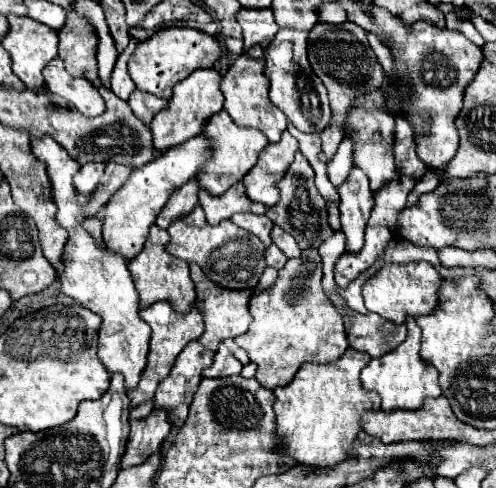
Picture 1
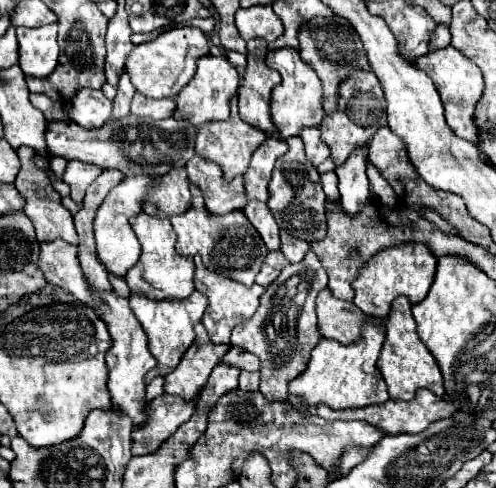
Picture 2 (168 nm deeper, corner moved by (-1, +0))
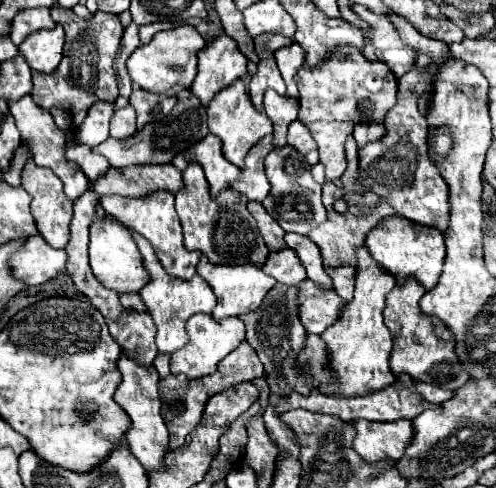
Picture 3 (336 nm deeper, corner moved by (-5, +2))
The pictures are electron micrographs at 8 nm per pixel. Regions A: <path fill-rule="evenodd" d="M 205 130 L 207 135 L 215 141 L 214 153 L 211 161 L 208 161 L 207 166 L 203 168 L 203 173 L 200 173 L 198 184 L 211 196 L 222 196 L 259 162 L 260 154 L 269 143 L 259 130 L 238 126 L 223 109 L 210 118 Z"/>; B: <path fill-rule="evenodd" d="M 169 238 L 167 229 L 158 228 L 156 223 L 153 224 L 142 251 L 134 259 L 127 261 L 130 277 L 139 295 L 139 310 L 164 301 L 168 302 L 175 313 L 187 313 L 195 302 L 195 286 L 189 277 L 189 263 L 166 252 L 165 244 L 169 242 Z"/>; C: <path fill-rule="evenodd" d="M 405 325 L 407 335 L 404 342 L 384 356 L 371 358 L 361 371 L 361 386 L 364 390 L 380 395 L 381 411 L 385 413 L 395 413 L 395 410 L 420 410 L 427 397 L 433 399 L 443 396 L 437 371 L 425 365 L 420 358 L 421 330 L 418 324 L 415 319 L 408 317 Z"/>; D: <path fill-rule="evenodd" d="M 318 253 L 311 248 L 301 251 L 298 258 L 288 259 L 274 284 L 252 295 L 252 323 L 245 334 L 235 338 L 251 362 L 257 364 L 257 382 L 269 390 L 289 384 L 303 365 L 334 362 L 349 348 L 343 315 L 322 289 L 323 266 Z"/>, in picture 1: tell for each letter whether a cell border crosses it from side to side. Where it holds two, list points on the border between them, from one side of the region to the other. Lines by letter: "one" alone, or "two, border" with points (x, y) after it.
A: one
B: one
C: one
D: one

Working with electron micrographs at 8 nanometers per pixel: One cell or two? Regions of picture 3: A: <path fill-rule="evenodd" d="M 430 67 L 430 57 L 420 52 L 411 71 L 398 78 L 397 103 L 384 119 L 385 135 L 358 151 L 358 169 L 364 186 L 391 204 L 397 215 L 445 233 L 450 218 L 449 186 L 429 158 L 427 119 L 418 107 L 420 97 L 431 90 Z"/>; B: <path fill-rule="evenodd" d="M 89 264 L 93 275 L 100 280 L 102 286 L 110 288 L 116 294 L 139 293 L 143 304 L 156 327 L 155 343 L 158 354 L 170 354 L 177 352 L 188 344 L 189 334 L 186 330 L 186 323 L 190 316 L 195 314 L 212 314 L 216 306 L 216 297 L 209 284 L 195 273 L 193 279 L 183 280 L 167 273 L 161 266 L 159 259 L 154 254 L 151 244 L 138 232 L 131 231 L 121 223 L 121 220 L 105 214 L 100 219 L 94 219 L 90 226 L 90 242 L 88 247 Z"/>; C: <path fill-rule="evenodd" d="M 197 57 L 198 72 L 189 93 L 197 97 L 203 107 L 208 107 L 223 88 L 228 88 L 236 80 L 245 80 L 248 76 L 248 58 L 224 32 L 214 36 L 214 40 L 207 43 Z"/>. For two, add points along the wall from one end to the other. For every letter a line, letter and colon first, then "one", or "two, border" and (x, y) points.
A: one
B: two, border (132, 231), (133, 240), (141, 256), (142, 268), (149, 278), (139, 292)
C: one

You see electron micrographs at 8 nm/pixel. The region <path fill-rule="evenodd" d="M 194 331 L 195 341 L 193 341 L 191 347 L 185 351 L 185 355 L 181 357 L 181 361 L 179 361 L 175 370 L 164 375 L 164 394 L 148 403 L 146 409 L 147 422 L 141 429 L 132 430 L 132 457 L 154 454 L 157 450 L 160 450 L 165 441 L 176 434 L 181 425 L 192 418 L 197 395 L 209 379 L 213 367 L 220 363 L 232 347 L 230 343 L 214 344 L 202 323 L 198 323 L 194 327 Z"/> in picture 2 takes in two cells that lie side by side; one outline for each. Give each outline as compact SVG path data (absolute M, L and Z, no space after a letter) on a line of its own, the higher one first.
M202 323L194 327L195 341L178 366L170 374L164 375L164 393L177 395L185 401L196 399L209 379L213 367L229 353L232 344L214 344Z
M167 393L161 394L158 398L154 398L147 405L146 415L147 422L141 429L132 430L132 457L144 456L146 454L154 454L160 450L161 445L168 441L181 425L190 420L195 412L196 399L185 401L184 398L177 395Z

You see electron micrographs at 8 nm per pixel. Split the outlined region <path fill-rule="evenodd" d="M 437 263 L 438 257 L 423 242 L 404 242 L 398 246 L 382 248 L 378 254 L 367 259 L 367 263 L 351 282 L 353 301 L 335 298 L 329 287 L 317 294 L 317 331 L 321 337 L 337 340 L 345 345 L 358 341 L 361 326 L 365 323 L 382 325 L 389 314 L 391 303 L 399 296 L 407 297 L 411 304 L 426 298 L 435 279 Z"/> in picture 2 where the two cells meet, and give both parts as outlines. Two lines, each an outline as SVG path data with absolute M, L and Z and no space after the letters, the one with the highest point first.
M404 242L398 246L382 248L378 254L367 259L359 270L351 287L354 291L353 301L357 309L380 319L386 318L391 303L399 296L405 296L411 304L426 298L437 271L438 257L423 242Z
M326 287L316 297L317 331L321 337L348 345L358 341L361 326L365 323L382 325L384 319L365 314L354 302L342 301Z

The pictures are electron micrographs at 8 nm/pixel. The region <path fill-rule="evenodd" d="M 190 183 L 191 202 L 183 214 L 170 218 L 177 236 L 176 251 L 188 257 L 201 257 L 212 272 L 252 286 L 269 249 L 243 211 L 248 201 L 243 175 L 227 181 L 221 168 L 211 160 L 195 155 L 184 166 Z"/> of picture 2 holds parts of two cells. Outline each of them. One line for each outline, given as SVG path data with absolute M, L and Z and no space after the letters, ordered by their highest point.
M195 155L189 159L184 166L188 176L189 183L198 186L203 193L205 206L210 214L223 215L233 210L243 210L248 201L243 175L236 176L233 180L227 181L223 175L221 168L211 160Z
M190 183L190 192L189 209L170 218L177 236L176 251L183 256L201 257L208 270L252 286L261 263L270 251L265 242L262 242L257 229L249 222L243 210L233 210L223 215L210 214L205 206L201 189Z

